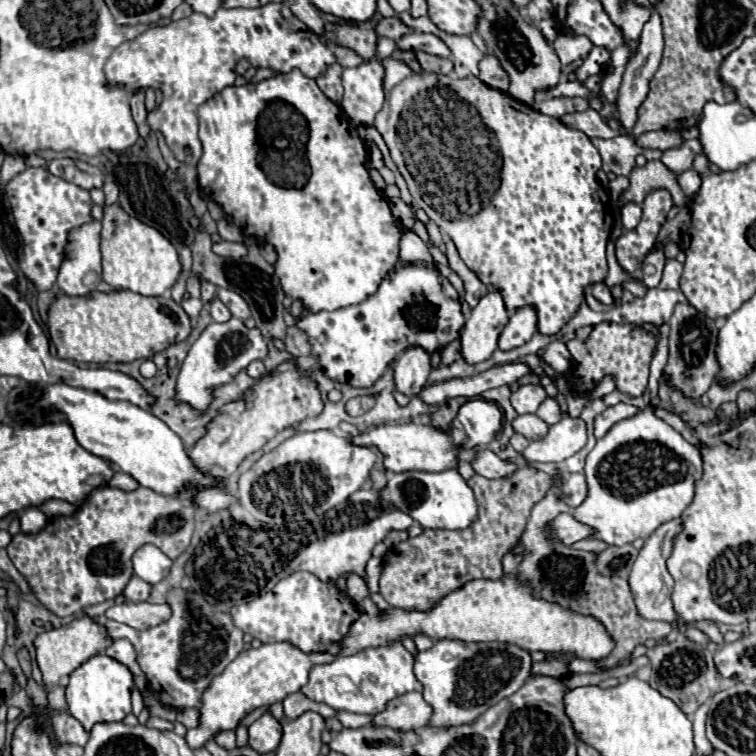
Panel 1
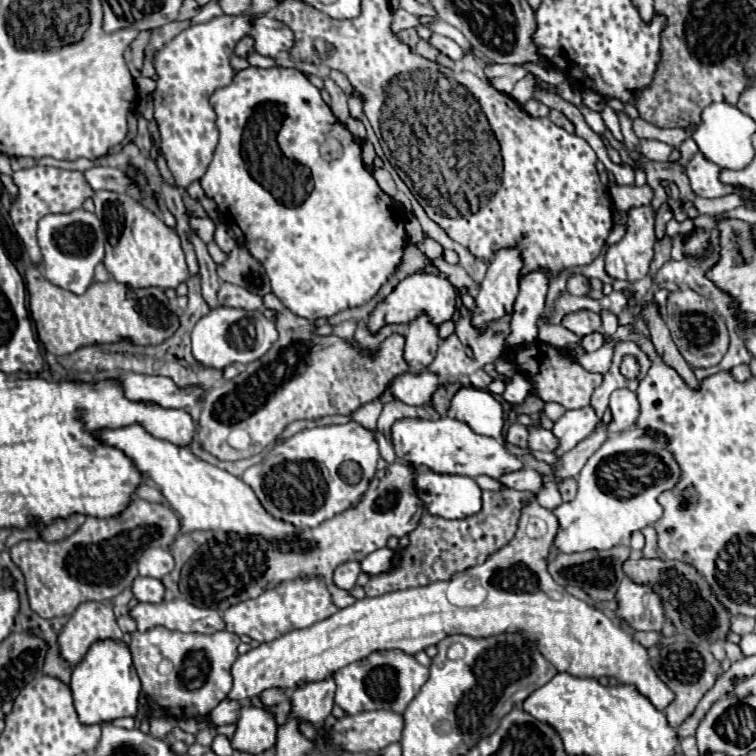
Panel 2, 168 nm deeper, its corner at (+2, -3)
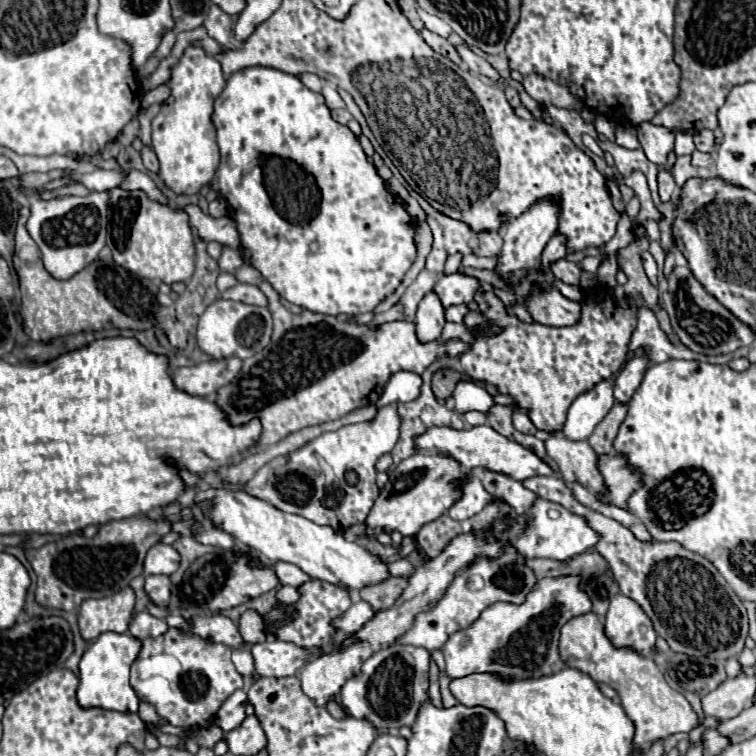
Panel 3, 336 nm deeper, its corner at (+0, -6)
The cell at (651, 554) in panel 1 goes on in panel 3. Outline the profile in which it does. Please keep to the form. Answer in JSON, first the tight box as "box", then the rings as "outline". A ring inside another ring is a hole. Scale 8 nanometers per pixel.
{"box":[606,594,656,656],"outline":[[[616,594],[610,602],[606,614],[606,636],[614,646],[634,648],[642,656],[652,654],[652,646],[656,642],[656,632],[650,618],[644,610],[640,610],[638,602],[626,598],[624,594]]]}

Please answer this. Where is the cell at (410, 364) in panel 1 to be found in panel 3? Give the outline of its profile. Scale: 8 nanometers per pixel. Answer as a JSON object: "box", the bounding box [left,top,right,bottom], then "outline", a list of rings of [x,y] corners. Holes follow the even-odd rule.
{"box":[416,292,444,342],"outline":[[[428,292],[418,304],[416,312],[416,336],[420,342],[434,342],[440,338],[444,328],[444,308],[434,292]]]}

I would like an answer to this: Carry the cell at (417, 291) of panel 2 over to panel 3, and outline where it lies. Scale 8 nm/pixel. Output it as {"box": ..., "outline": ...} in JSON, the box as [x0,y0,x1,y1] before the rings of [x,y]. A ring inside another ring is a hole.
{"box":[432,274,478,308],"outline":[[[444,274],[432,290],[436,290],[440,302],[444,308],[456,306],[456,304],[466,304],[474,298],[478,288],[478,280],[464,276],[464,274]]]}

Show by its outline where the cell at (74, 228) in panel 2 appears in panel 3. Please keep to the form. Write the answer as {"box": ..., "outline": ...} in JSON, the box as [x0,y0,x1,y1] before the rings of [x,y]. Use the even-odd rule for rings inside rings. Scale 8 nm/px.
{"box":[28,192,108,280],"outline":[[[90,192],[86,198],[64,196],[56,200],[30,200],[30,218],[28,232],[32,240],[38,244],[44,260],[44,268],[56,280],[68,280],[76,276],[84,266],[92,264],[98,258],[98,252],[104,248],[106,240],[106,224],[108,224],[108,194],[106,192]]]}

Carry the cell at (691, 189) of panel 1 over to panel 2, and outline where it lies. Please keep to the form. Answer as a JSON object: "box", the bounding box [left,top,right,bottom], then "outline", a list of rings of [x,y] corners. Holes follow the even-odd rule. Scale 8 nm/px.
{"box":[678,137,698,167],"outline":[[[690,137],[690,139],[686,139],[678,149],[680,149],[680,153],[682,153],[682,157],[680,157],[680,161],[678,161],[682,167],[692,159],[692,155],[694,155],[694,153],[698,153],[698,145],[696,145],[696,141],[694,141],[692,137]]]}

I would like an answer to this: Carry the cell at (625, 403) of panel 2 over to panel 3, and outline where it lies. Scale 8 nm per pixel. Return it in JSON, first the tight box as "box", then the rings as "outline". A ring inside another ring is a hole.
{"box":[614,350,646,404],"outline":[[[638,350],[636,356],[626,364],[626,368],[614,380],[614,398],[616,398],[616,402],[628,404],[632,400],[632,394],[638,390],[638,386],[642,382],[644,368],[646,368],[646,356]]]}

